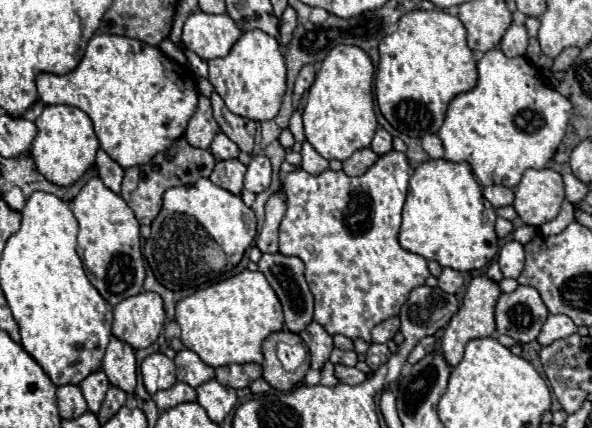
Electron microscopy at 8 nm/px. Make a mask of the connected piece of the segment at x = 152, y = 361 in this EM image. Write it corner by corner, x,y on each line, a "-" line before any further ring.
154,353
150,357
146,357
140,365
142,371
142,379
144,379
144,387
150,395
154,395
156,391
168,389
176,383
176,367
174,361
168,359
162,353

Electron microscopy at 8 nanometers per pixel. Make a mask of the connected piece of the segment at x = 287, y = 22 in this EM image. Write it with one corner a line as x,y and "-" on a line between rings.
288,7
288,9
284,11
284,15
282,15
282,29
280,29
280,39
282,39
282,43
288,43
288,41
290,41
290,35
292,35
292,31
294,31
294,27
296,27
296,13
294,13
292,7

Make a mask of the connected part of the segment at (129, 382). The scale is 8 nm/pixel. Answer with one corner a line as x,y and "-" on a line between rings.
116,337
110,339
104,361
102,361
102,371
108,375
110,383
114,387
120,387
124,393
134,393
136,389
136,359
134,359
134,349

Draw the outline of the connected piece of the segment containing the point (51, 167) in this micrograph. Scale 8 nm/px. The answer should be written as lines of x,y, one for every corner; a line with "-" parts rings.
46,105
42,115
36,119
36,127
38,127
38,135
34,137
30,151
36,169
54,185
60,187
74,185
84,175
84,171
94,165
96,151
100,147
90,117
76,107

